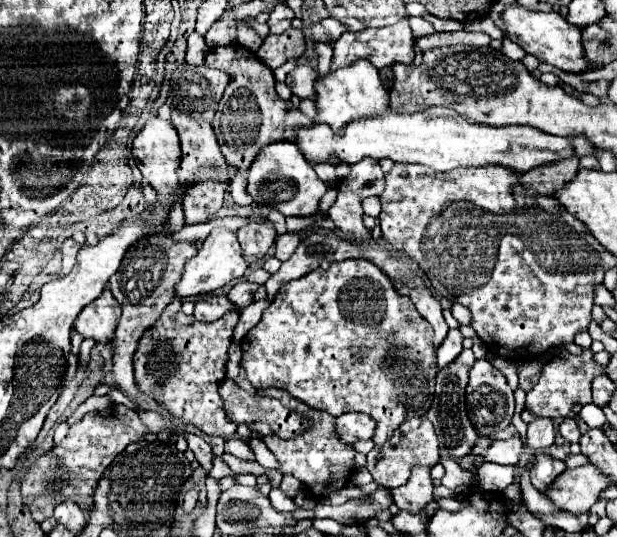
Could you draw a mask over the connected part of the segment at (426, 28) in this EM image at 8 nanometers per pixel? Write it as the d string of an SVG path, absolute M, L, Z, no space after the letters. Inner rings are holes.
M409 16L408 19L412 32L417 38L435 32L433 25L421 17Z

